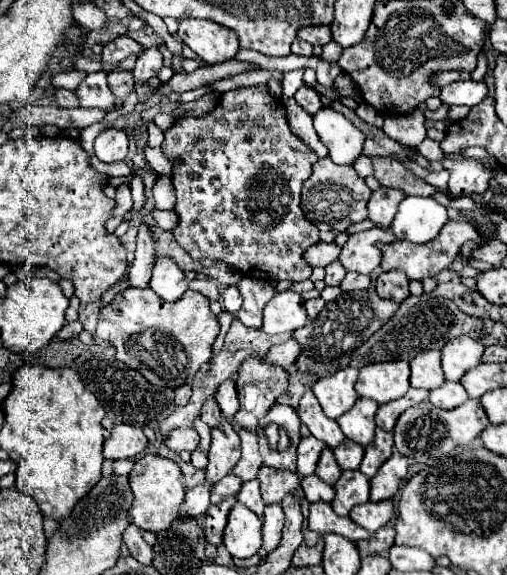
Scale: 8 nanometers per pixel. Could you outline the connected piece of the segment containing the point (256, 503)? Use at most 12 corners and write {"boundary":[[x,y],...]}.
{"boundary":[[245,481],[237,499],[259,519],[265,503],[259,495],[259,481]]}

